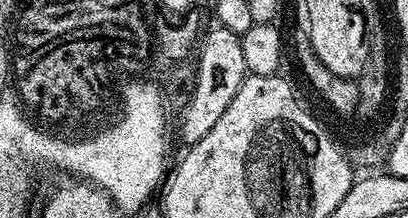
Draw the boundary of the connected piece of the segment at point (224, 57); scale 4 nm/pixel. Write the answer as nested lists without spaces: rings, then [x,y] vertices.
[[[213,27],[210,33],[208,30],[202,36],[199,46],[197,86],[179,118],[181,137],[186,146],[199,143],[199,139],[203,139],[203,135],[207,135],[211,127],[215,127],[216,121],[223,116],[223,111],[227,111],[227,103],[235,99],[235,91],[239,91],[246,76],[240,36],[220,27]]]

